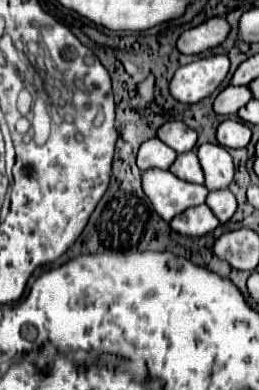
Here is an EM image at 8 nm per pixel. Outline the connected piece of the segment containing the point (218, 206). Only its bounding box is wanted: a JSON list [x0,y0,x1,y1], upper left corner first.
[205,189,237,223]

